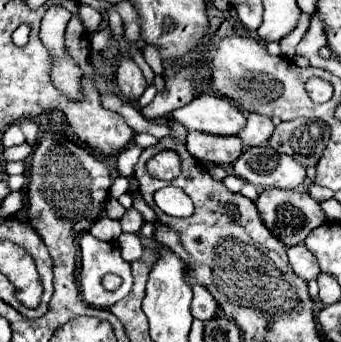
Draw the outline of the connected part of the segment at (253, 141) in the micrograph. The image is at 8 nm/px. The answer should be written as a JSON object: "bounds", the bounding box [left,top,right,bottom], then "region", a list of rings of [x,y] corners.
{"bounds":[237,112,273,146],"region":[[[251,112],[247,116],[247,126],[237,134],[245,146],[265,146],[271,132],[273,132],[273,122],[269,116]]]}

